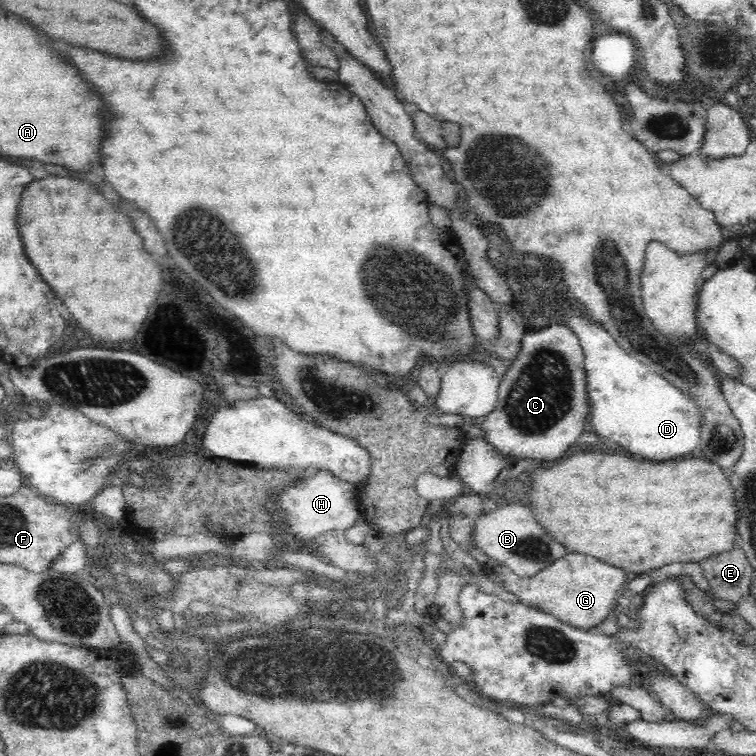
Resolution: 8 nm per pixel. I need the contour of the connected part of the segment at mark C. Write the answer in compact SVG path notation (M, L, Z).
M554 322L536 330L528 328L520 352L514 360L507 362L507 372L501 380L498 394L496 408L478 422L484 431L483 437L496 452L510 456L514 461L528 460L532 466L552 464L566 456L566 450L578 443L578 436L588 427L590 412L585 356L577 334L568 325Z

